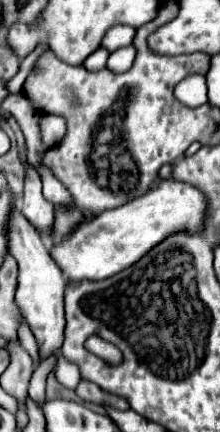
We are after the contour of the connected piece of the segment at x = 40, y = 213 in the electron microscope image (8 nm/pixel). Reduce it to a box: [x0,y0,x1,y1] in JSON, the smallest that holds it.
[21,165,53,245]

